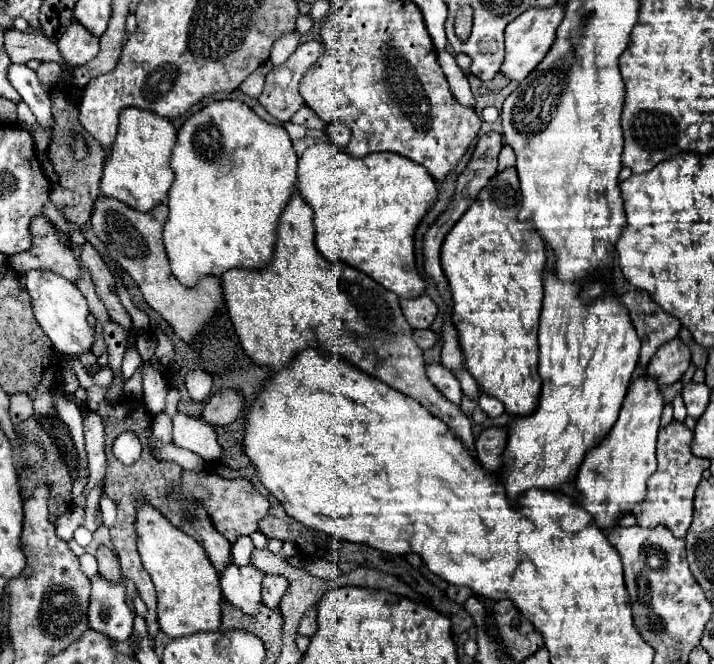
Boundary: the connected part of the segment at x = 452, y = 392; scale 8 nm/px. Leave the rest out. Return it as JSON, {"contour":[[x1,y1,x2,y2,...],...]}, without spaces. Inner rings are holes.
{"contour":[[431,362,425,366,425,372,427,372,427,378,431,380,431,384,453,404,459,404,461,402,461,386,459,386,459,380,453,376,451,370,447,370,443,364,439,362]]}

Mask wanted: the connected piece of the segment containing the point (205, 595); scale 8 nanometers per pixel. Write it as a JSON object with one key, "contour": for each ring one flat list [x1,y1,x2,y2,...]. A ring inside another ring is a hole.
{"contour":[[137,498,137,552,141,556,143,568,151,576,157,590,157,622,159,628,171,636,187,636,195,632,219,630,221,624,221,588,219,574,213,564,207,560,201,544,191,540,185,532,171,526,167,518,151,504,145,504,143,498]]}

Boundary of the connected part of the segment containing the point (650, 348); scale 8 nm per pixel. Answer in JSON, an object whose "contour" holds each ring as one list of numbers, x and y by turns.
{"contour":[[629,290,619,296,619,302,627,308,635,332,641,338,639,370,643,374,651,356,663,344,667,344,667,340,677,338,681,330,681,322,669,316,667,312,663,312,663,308,655,304,645,290]]}

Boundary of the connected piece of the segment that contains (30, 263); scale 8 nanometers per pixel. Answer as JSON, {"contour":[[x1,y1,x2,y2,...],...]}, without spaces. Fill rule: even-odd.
{"contour":[[35,218,31,222,31,234,33,248,11,256,9,266,19,274,25,274,31,268,43,268,78,284,82,267,73,256,73,252,57,240,57,236,53,234,53,224,49,224,49,220,45,218]]}

